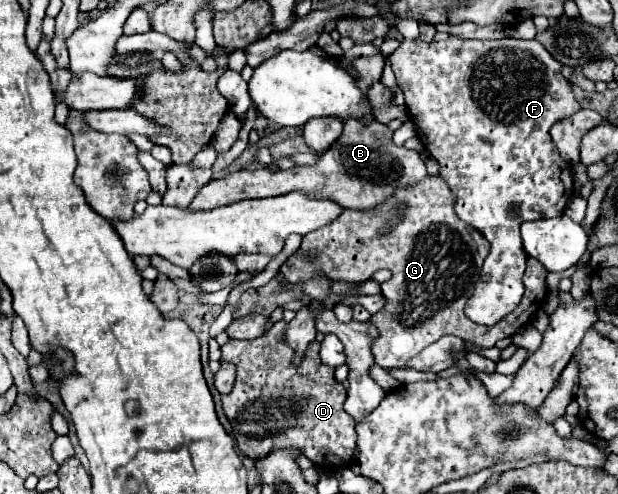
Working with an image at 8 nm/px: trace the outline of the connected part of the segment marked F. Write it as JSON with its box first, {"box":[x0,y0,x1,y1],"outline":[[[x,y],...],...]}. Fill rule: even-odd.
{"box":[390,19,580,325],"outline":[[[410,19],[396,21],[394,29],[398,29],[404,39],[390,55],[390,63],[404,103],[418,129],[418,137],[438,161],[440,177],[456,195],[458,217],[476,227],[492,245],[464,313],[474,323],[494,325],[514,311],[522,297],[522,278],[528,255],[522,247],[520,223],[562,215],[574,195],[572,169],[558,155],[554,141],[550,139],[550,127],[576,113],[580,103],[574,99],[572,85],[560,73],[562,65],[558,65],[536,39],[520,41],[506,37],[498,41],[468,41],[450,37],[426,43],[418,41],[418,23]],[[512,207],[516,209],[516,215],[510,215]]]}

